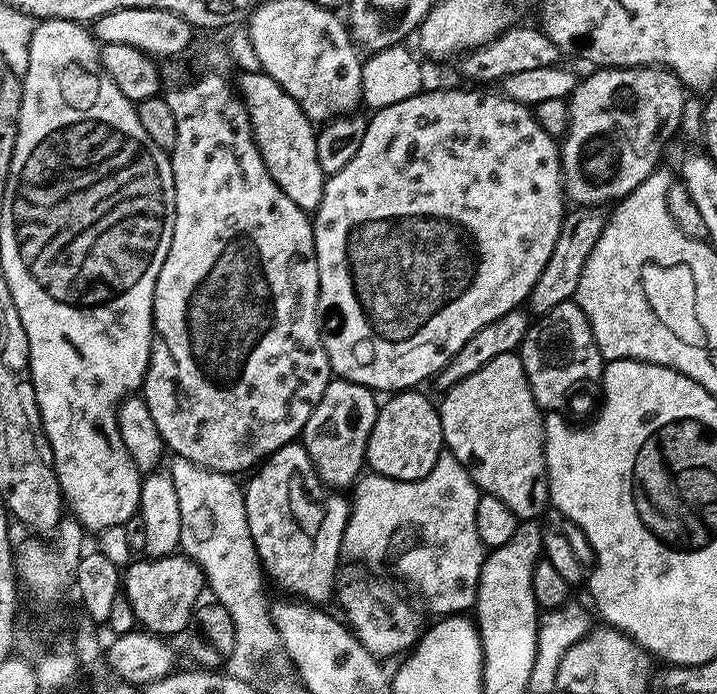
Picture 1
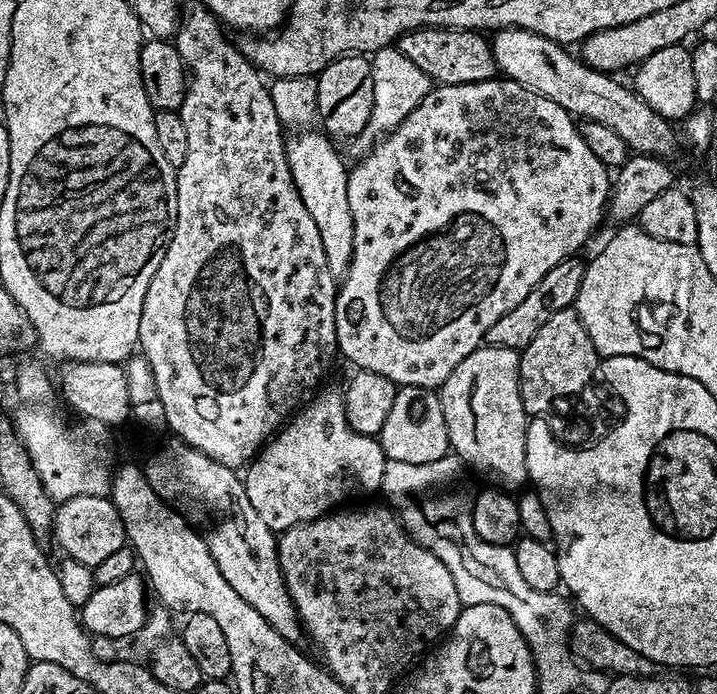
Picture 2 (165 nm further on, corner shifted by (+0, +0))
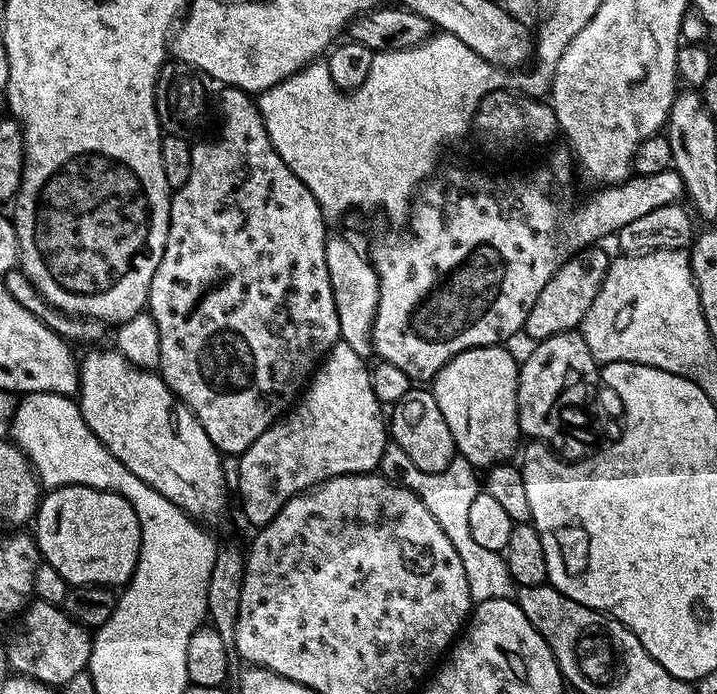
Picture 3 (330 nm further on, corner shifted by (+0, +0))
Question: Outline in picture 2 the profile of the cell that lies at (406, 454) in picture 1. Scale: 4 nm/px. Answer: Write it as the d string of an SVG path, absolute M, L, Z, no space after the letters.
M401 387L394 398L394 406L390 406L386 422L382 422L378 439L385 457L394 462L438 462L438 458L449 455L446 418L442 414L439 395L431 388Z

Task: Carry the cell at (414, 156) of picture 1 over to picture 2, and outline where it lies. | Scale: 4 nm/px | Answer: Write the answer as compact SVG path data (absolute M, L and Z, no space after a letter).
M507 78L479 80L473 84L441 84L433 87L424 95L422 102L418 102L418 106L414 106L414 110L410 110L408 117L397 128L393 128L383 139L373 144L376 145L373 146L372 153L369 156L362 157L356 165L351 165L348 173L350 214L354 218L354 254L348 267L348 273L339 281L336 290L336 309L334 310L336 346L339 355L341 357L345 356L350 363L356 364L352 366L357 369L373 372L374 374L382 374L394 381L397 386L436 390L452 373L454 366L458 366L458 362L462 362L462 358L466 358L484 344L486 330L490 330L490 326L494 326L494 322L498 322L498 318L502 318L502 314L506 314L506 310L514 310L514 306L518 306L518 302L522 302L522 298L526 298L526 294L530 294L530 290L540 281L542 274L546 274L546 270L554 270L554 266L558 266L558 262L575 257L579 253L576 251L591 238L592 231L600 224L600 219L603 221L606 216L608 197L610 195L610 170L596 157L594 150L590 150L590 146L586 146L577 121L571 112L567 112L562 106L558 106L558 102L538 94L533 88L528 88L525 84L518 83L517 80Z

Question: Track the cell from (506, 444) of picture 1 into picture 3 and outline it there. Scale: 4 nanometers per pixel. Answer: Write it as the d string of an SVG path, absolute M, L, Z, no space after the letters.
M489 346L466 350L446 362L430 381L434 402L438 402L438 410L442 410L442 418L454 434L457 453L480 470L511 461L516 443L522 440L516 405L520 364L506 349Z

